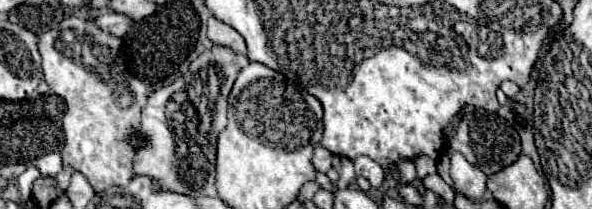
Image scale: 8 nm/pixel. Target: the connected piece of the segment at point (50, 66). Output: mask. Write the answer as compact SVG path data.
M70 16L58 30L54 28L40 34L38 48L48 86L54 94L64 98L68 106L62 118L66 134L62 150L64 166L74 166L82 172L96 192L108 186L126 186L134 176L134 134L140 126L140 112L148 100L148 88L126 68L122 38L102 32L92 20Z

